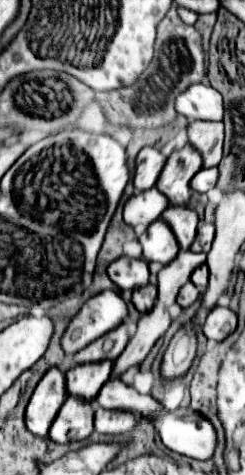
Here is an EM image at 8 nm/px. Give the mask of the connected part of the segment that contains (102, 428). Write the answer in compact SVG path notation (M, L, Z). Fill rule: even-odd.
M94 407L96 415L94 415L94 427L98 433L126 433L136 425L136 417L130 411L122 411L122 409L102 409L102 407Z

